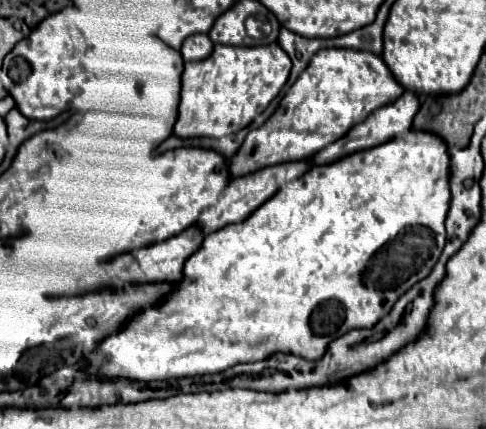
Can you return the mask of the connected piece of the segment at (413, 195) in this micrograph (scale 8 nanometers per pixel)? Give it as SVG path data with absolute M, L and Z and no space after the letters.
M409 130L401 137L393 137L393 141L387 141L385 145L377 145L377 149L351 153L349 157L343 157L341 161L329 165L313 165L309 173L305 173L297 181L291 181L289 185L283 185L269 201L265 201L265 205L261 205L255 213L251 213L243 223L227 225L225 229L211 233L211 237L203 241L199 251L187 259L183 269L183 279L179 281L177 289L159 307L139 313L127 323L121 335L105 339L93 353L87 355L91 369L97 369L97 373L107 377L157 381L169 377L187 377L193 373L217 373L217 369L229 369L229 365L237 365L245 361L261 361L261 357L269 357L269 353L277 353L277 351L289 351L309 359L321 357L321 353L325 353L325 345L329 345L333 337L345 335L347 329L373 327L379 321L379 317L385 317L385 313L389 313L389 309L395 305L401 293L405 293L407 289L411 289L411 285L415 285L417 281L425 279L431 273L445 247L445 217L451 201L449 177L451 177L451 169L449 169L447 143L435 133L427 133L427 131Z

